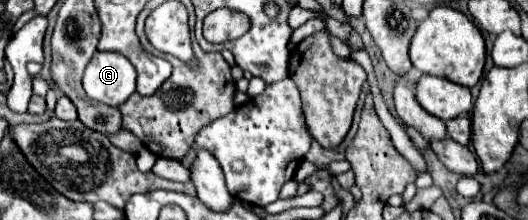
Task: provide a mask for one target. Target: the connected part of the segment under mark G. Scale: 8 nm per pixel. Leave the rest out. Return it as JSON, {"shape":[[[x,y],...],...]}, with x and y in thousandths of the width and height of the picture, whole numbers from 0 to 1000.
{"shape":[[[182,232],[159,323],[159,414],[178,459],[227,486],[258,414],[258,314],[227,241]]]}

